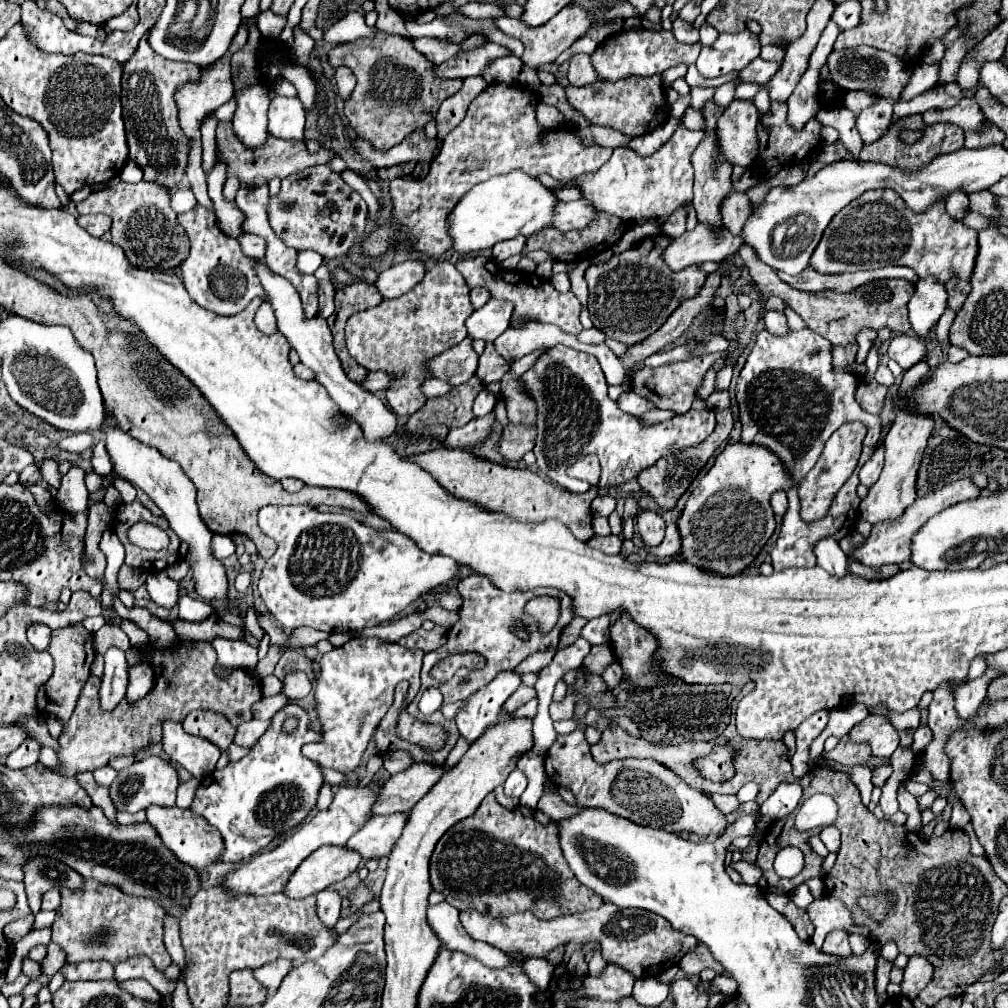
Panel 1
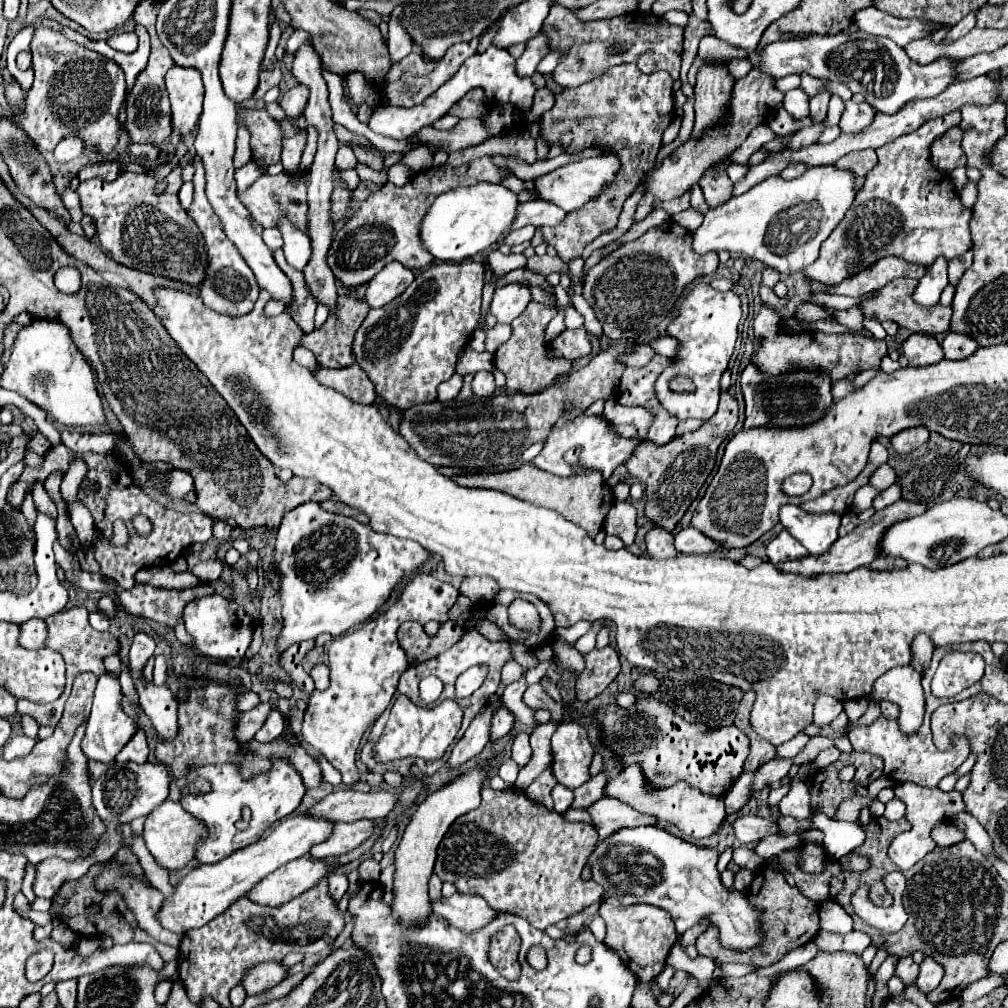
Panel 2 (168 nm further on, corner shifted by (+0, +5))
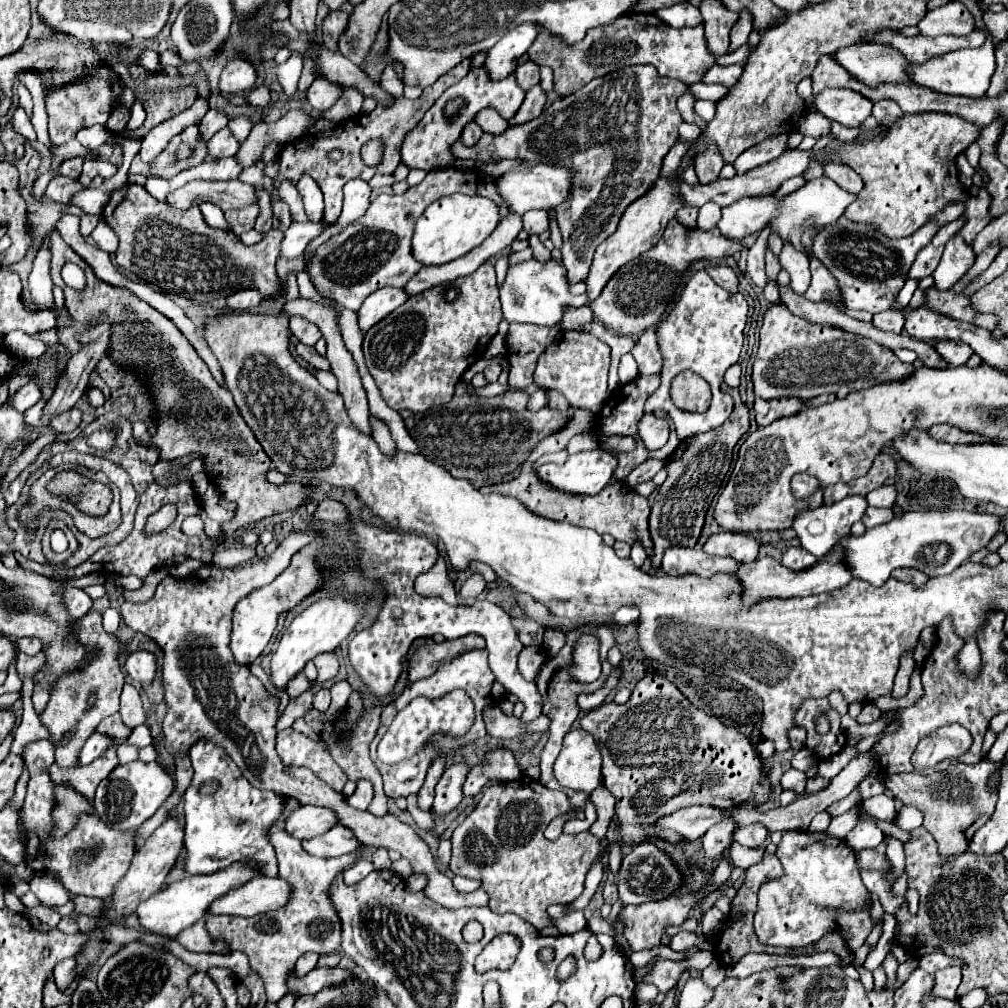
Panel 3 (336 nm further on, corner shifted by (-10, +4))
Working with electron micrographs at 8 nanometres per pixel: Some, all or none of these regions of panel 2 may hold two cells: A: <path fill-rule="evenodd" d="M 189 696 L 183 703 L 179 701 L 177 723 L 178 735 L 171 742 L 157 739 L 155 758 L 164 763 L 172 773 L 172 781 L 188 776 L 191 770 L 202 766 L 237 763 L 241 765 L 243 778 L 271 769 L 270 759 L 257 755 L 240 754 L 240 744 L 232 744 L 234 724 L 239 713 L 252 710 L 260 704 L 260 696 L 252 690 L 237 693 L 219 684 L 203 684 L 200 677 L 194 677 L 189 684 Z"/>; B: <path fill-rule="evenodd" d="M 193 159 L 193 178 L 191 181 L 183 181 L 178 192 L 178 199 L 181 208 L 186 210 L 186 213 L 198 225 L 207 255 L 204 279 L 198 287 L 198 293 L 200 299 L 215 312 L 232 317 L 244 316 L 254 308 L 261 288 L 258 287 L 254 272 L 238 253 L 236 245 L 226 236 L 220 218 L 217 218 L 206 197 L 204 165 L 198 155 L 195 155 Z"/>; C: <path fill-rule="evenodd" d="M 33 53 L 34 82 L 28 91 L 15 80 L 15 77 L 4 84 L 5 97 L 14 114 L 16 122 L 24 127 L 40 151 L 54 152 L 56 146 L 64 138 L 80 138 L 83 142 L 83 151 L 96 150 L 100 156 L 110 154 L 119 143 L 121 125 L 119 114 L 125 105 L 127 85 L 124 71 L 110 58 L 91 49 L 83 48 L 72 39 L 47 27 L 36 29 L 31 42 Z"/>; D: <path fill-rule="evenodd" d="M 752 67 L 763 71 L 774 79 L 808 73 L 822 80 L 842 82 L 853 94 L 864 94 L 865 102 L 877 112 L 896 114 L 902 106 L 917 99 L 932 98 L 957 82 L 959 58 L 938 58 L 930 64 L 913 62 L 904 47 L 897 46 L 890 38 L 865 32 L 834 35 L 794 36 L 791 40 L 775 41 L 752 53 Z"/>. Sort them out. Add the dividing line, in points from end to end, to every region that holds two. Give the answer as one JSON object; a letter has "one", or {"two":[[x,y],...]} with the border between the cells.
{"A":"one","B":{"two":[[191,181],[192,200],[186,210]]},"C":"one","D":"one"}

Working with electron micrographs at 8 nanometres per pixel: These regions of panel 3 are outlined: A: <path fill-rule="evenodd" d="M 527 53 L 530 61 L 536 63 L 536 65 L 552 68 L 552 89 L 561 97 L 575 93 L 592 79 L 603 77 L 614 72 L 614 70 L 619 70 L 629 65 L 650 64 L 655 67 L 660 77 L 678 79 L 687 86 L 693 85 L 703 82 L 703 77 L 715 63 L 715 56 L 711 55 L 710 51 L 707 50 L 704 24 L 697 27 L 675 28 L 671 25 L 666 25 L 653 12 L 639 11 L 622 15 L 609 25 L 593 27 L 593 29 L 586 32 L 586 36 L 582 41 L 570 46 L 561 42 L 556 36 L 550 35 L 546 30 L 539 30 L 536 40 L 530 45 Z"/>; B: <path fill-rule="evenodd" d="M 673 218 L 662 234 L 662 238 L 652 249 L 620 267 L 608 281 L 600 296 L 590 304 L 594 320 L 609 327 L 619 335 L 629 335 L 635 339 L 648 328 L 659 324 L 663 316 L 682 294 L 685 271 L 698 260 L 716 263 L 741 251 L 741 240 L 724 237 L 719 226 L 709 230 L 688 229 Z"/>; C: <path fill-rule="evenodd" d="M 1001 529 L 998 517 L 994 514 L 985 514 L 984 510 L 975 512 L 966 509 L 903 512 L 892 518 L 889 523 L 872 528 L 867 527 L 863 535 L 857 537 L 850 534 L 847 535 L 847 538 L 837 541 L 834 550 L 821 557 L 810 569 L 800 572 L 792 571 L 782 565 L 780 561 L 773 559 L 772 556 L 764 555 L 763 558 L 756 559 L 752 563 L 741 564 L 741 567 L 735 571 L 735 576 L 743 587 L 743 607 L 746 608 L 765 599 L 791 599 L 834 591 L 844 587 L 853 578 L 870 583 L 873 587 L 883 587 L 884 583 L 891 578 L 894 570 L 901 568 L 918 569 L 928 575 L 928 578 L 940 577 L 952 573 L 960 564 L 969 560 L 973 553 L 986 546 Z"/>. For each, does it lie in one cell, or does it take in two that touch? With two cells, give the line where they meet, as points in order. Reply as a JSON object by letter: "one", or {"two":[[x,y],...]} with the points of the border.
{"A":"one","B":"one","C":{"two":[[834,549],[838,548],[840,550],[843,563],[852,578]]}}

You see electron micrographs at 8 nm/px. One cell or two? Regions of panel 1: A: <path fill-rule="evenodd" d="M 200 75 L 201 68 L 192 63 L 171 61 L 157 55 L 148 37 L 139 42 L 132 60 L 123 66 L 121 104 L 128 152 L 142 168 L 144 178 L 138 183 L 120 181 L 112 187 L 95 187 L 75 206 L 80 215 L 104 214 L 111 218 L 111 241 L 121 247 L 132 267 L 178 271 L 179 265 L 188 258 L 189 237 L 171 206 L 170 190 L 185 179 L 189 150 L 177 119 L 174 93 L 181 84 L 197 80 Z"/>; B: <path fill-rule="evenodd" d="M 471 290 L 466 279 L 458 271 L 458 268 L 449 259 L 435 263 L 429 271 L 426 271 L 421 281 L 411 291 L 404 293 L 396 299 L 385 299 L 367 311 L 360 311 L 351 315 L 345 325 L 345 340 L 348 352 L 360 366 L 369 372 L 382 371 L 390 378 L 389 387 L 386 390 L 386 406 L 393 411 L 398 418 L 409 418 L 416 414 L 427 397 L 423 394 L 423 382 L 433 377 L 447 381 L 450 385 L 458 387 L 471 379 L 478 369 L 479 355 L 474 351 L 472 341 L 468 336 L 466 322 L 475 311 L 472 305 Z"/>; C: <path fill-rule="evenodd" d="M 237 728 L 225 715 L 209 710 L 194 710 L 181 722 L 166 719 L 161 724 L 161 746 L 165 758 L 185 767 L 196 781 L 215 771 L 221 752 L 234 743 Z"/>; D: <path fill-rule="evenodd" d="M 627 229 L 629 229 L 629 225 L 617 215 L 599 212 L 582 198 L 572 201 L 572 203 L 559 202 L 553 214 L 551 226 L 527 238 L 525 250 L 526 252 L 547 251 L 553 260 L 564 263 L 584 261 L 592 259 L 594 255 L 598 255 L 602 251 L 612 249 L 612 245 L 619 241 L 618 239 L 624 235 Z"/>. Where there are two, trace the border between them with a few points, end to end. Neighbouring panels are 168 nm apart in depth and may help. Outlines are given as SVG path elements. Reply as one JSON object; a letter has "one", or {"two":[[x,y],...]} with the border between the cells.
{"A":{"two":[[143,180],[151,179],[159,182],[169,191]]},"B":{"two":[[467,336],[454,346],[437,354],[426,364],[432,376]]},"C":{"two":[[181,722],[182,727],[187,732],[206,738],[220,752]]},"D":{"two":[[599,212],[582,228],[563,231],[550,226]]}}

